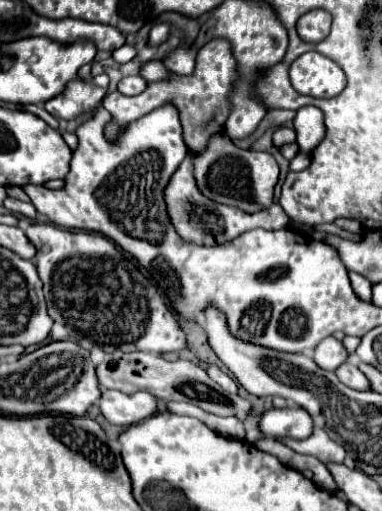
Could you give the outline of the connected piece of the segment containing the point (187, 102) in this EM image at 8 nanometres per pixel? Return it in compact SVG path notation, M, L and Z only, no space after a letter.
M211 40L205 48L199 50L197 54L197 62L195 62L195 72L191 76L177 76L171 74L169 82L151 82L147 86L147 90L139 96L123 96L121 92L111 92L105 100L103 106L105 110L111 112L113 122L107 126L107 138L115 138L119 128L123 128L125 124L149 114L151 110L155 110L159 104L175 104L181 116L181 124L183 124L183 138L187 148L191 150L191 154L199 154L199 150L203 146L207 146L207 138L215 132L223 130L223 124L229 116L229 92L231 86L237 78L235 72L235 58L231 54L231 46L227 40Z

